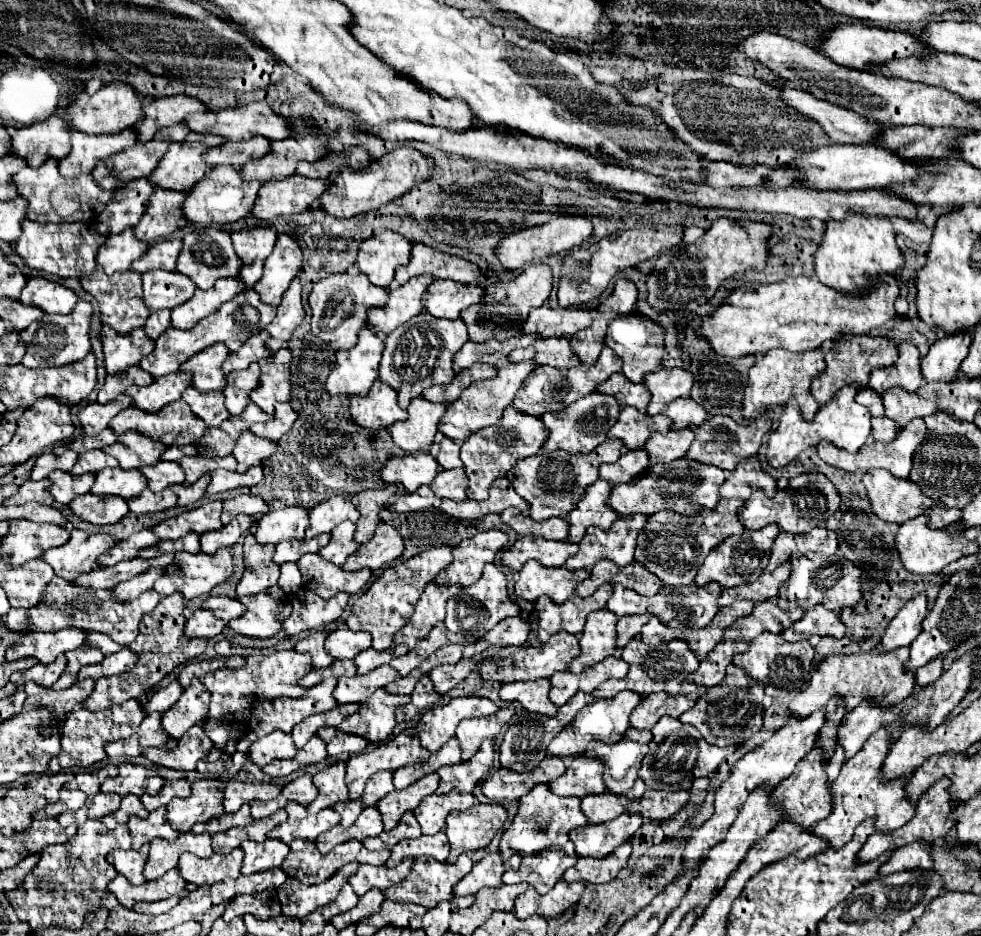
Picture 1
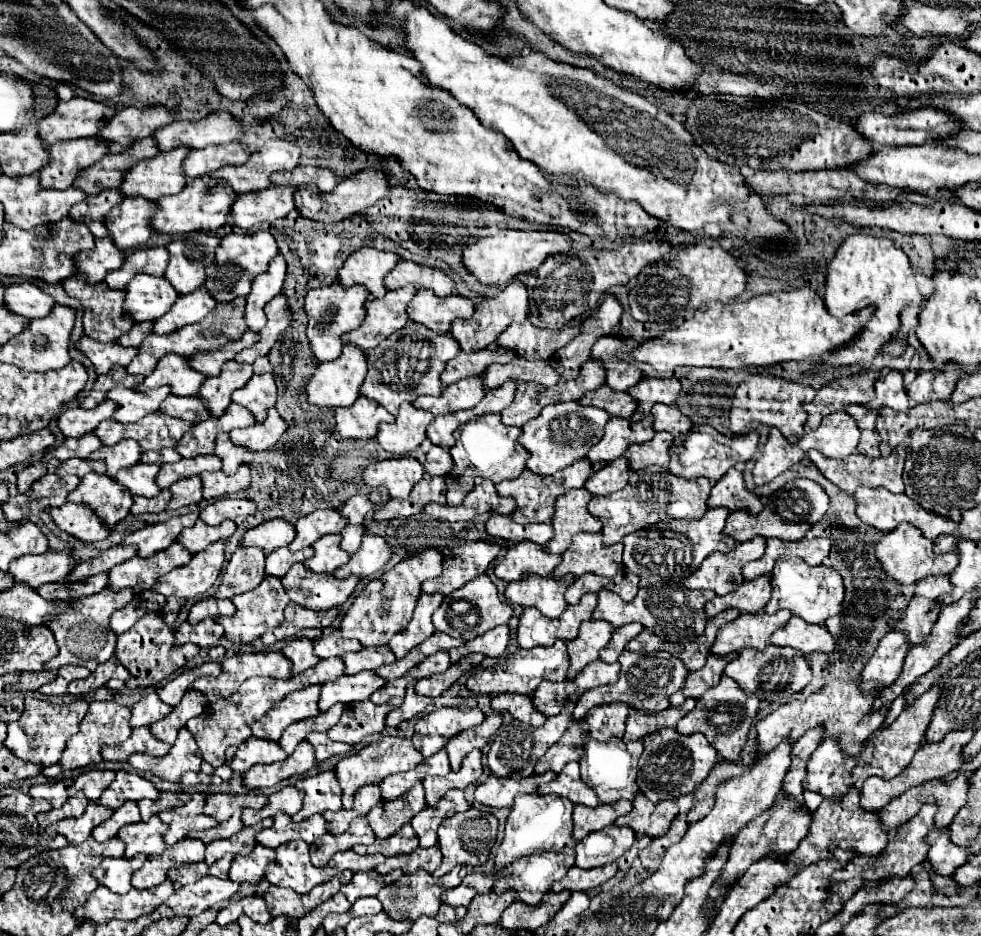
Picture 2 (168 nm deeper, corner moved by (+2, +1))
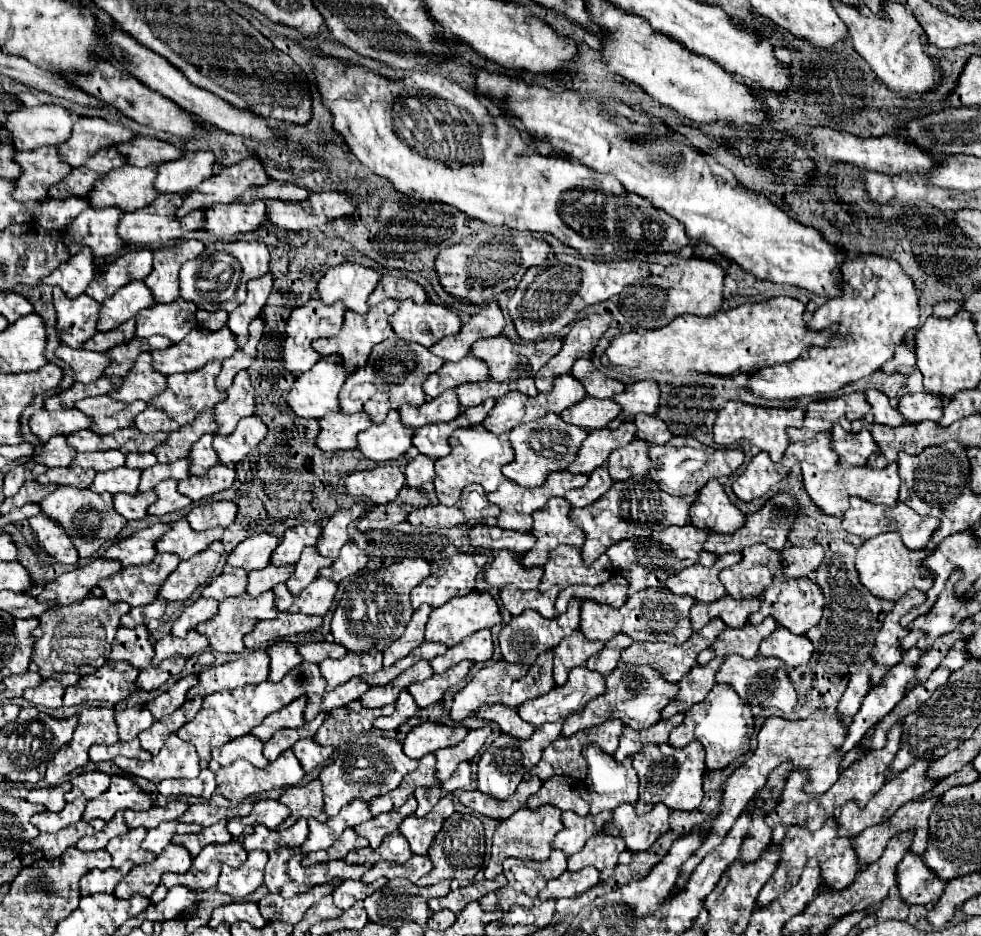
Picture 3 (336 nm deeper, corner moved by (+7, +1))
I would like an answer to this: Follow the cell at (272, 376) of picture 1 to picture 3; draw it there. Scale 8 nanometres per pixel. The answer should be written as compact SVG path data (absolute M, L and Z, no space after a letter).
M241 370L241 374L235 376L227 392L229 392L227 400L215 406L221 434L231 434L241 418L247 418L249 414L255 412L255 388L251 384L251 376L247 370Z

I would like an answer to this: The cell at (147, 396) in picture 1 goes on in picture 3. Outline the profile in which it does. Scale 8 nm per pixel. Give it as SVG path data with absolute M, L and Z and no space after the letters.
M93 396L77 402L79 410L93 416L93 432L111 434L119 428L129 428L135 424L135 416L147 408L145 402L119 402L109 396Z

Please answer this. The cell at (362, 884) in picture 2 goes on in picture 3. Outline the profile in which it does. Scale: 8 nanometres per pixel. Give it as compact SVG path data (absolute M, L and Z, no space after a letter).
M379 878L377 882L373 884L365 884L361 880L345 880L341 882L335 890L333 890L333 902L337 908L341 910L347 910L351 908L357 900L365 900L371 892L379 890L387 880L385 878Z

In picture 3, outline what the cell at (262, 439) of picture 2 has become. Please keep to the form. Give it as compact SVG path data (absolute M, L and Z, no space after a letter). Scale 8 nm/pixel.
M253 414L249 418L243 418L233 434L229 436L215 434L213 448L217 450L221 464L237 464L239 460L243 460L243 456L247 456L259 446L259 442L267 436L267 432L269 428L261 420L261 416Z

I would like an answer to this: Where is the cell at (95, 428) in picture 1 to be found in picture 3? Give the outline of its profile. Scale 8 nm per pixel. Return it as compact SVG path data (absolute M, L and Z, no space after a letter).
M69 408L69 410L61 410L61 412L39 410L31 416L29 422L31 422L33 434L37 434L45 442L51 436L59 436L59 434L69 436L77 430L89 428L93 424L93 418L89 418L85 412L81 412L77 408Z

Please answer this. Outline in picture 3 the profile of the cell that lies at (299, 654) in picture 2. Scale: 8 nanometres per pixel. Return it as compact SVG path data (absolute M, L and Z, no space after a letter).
M281 640L273 646L269 646L269 656L271 656L271 664L269 664L269 680L277 682L281 680L291 668L299 666L303 662L301 654L297 652L297 644L295 642L287 642Z

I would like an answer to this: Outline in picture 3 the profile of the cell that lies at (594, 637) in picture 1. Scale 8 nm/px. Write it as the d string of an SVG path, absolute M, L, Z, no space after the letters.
M575 630L569 638L565 638L565 642L561 642L555 648L555 668L553 668L555 682L561 686L567 680L571 668L585 666L585 662L593 654L603 650L603 646L605 646L605 642L601 642L601 640L587 640L581 634L581 630Z

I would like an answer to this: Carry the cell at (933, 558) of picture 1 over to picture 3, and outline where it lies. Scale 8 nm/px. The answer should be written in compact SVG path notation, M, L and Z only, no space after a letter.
M887 532L879 534L871 540L867 540L859 550L857 550L857 560L855 568L859 572L859 580L871 594L885 598L885 600L899 600L907 590L923 590L927 592L933 586L933 574L925 568L925 552L923 550L909 550L901 534L897 532Z

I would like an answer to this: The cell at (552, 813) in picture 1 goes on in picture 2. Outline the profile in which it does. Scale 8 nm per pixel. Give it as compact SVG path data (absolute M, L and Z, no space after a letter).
M520 794L514 800L512 812L506 820L506 832L500 848L496 850L496 870L502 870L516 858L534 854L534 852L558 852L572 840L572 810L574 804L568 798L560 798L554 794Z

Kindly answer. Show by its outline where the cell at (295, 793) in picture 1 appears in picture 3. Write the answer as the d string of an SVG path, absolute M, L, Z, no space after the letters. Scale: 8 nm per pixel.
M267 798L267 800L255 802L251 814L245 816L245 818L241 818L241 820L243 820L245 826L249 826L249 824L251 824L251 826L255 826L255 824L265 824L267 828L275 830L287 816L289 816L287 806L283 806L279 800Z

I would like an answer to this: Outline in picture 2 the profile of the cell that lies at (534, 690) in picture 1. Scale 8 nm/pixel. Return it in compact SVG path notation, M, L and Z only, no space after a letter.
M498 694L496 698L492 698L492 710L494 712L510 712L512 718L516 718L518 722L530 724L534 728L540 728L546 722L546 716L540 714L530 696L522 696L522 694Z

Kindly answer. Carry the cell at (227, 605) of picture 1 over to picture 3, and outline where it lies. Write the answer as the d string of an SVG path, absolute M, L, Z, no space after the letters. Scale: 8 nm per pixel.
M199 598L197 602L193 602L191 606L187 606L183 610L183 614L175 620L171 634L177 638L185 638L185 634L195 628L197 624L213 618L219 610L219 602L211 600L211 598Z

